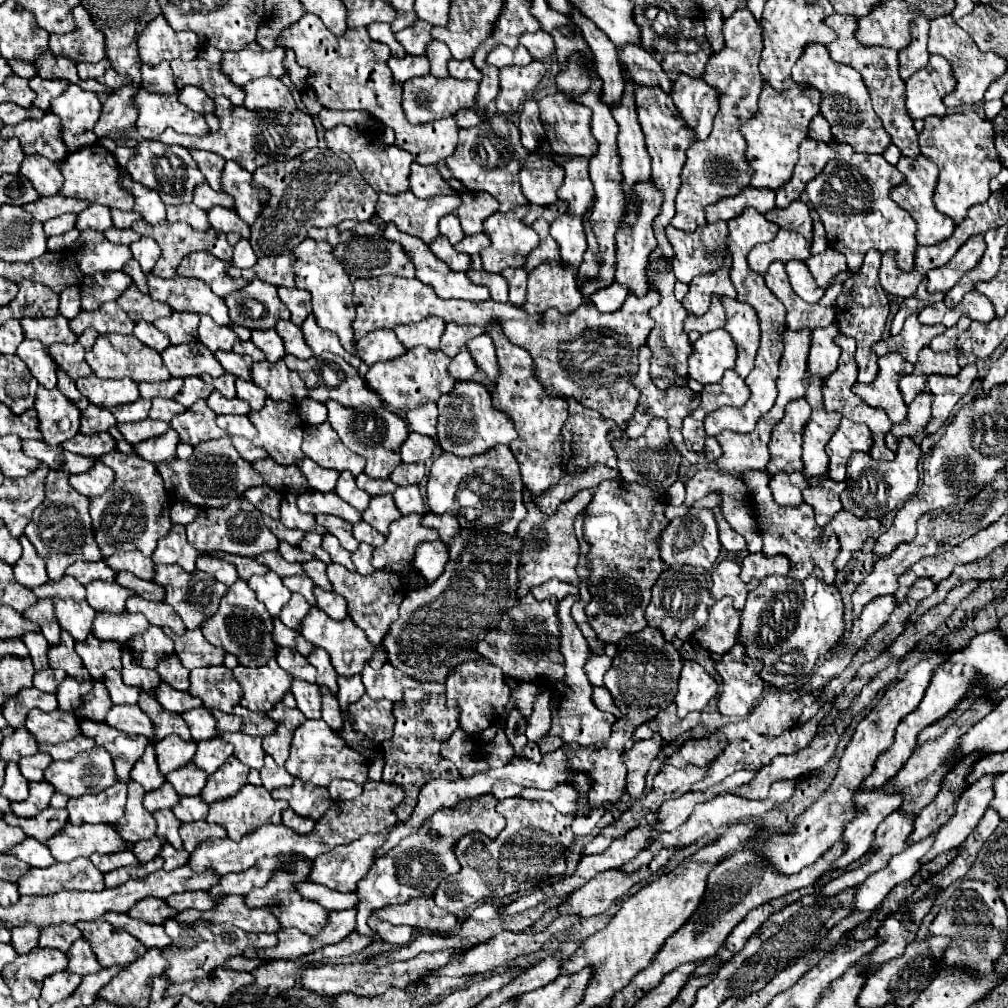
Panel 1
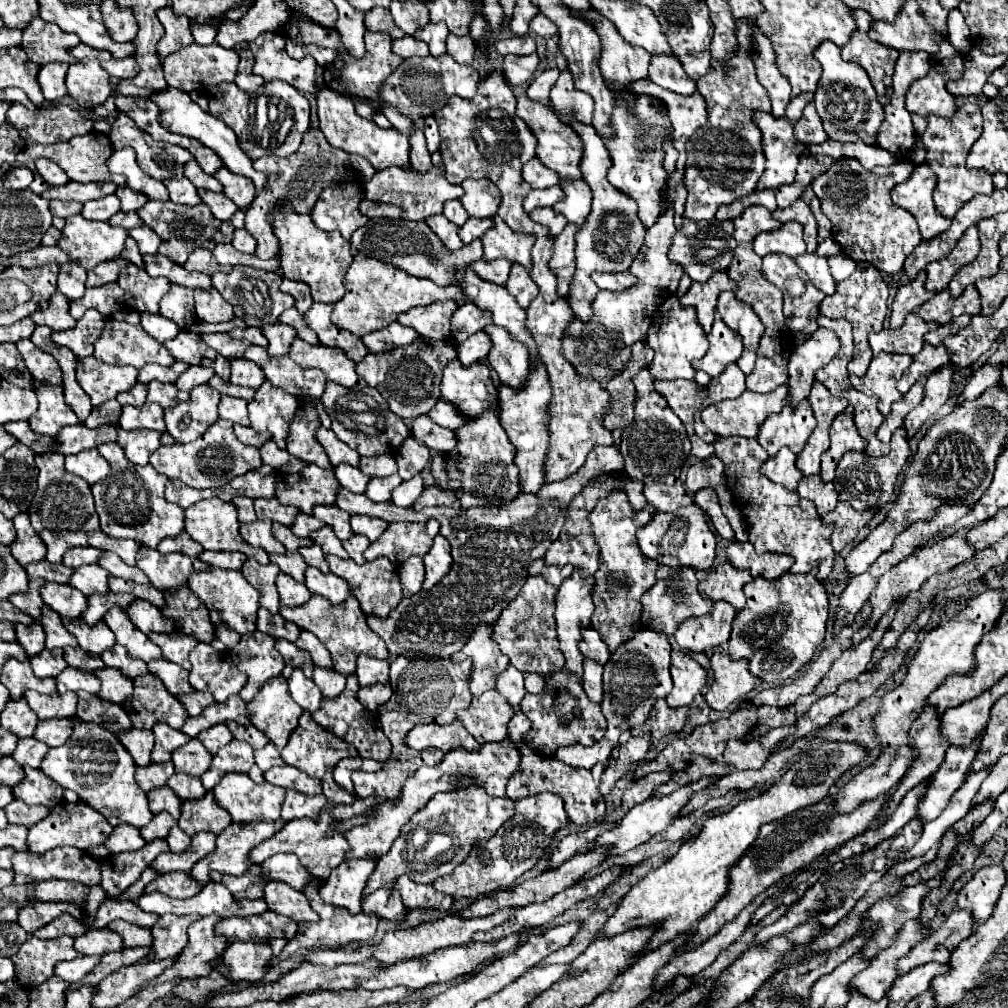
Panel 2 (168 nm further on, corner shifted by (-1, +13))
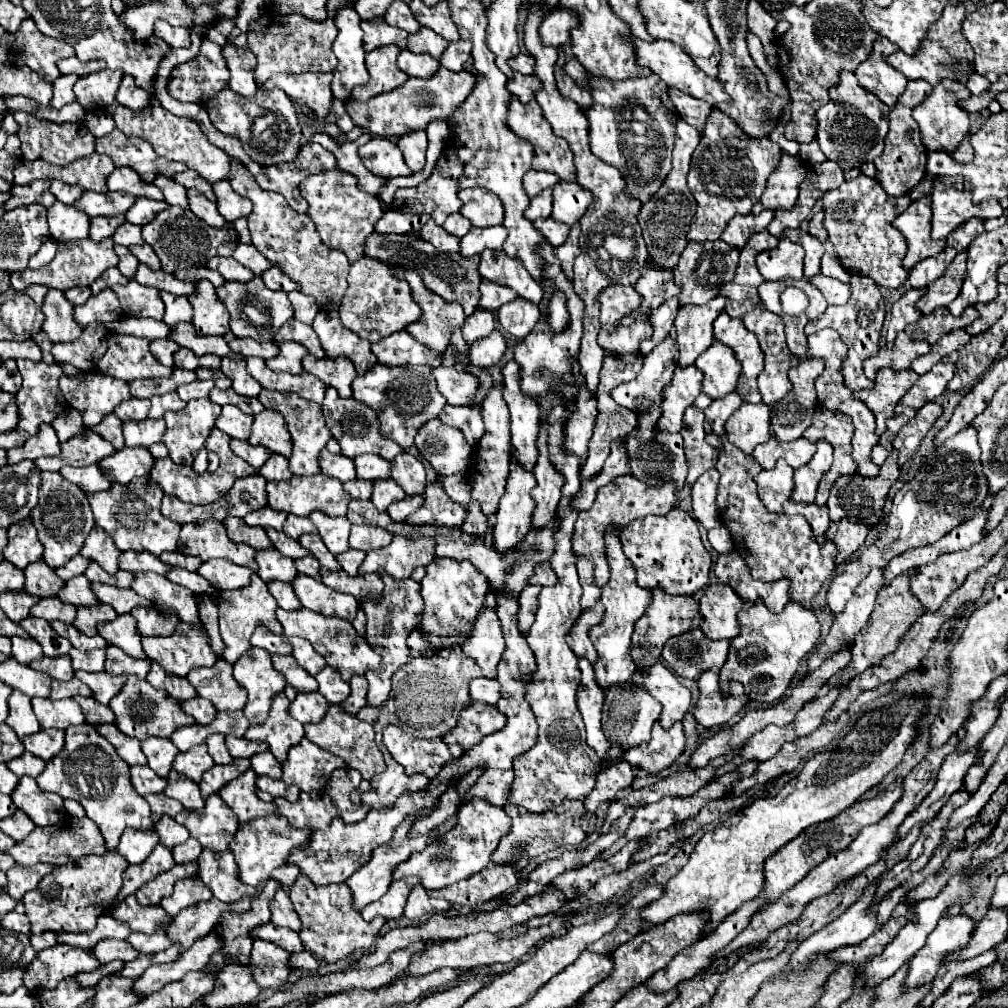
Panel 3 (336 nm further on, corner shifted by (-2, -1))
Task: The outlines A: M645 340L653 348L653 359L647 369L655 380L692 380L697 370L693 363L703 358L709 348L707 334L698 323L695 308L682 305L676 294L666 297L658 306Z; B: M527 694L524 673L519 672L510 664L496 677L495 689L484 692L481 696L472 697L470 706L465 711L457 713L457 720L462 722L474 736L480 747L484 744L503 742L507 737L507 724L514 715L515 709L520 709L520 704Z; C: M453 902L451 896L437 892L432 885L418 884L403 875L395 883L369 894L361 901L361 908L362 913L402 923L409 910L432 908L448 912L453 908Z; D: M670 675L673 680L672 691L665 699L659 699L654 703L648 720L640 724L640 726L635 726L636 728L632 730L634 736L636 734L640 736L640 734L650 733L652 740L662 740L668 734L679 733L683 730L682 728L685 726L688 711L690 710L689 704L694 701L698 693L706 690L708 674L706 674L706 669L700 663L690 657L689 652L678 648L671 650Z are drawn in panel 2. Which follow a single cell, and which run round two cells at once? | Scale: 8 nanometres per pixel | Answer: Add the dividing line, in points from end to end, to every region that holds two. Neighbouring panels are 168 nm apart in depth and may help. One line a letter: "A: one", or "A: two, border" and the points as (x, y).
A: one
B: two, border (494, 689), (505, 699), (515, 708)
C: two, border (393, 884), (392, 886), (398, 892), (398, 896), (407, 910)
D: two, border (665, 698), (665, 701), (673, 707), (688, 706)

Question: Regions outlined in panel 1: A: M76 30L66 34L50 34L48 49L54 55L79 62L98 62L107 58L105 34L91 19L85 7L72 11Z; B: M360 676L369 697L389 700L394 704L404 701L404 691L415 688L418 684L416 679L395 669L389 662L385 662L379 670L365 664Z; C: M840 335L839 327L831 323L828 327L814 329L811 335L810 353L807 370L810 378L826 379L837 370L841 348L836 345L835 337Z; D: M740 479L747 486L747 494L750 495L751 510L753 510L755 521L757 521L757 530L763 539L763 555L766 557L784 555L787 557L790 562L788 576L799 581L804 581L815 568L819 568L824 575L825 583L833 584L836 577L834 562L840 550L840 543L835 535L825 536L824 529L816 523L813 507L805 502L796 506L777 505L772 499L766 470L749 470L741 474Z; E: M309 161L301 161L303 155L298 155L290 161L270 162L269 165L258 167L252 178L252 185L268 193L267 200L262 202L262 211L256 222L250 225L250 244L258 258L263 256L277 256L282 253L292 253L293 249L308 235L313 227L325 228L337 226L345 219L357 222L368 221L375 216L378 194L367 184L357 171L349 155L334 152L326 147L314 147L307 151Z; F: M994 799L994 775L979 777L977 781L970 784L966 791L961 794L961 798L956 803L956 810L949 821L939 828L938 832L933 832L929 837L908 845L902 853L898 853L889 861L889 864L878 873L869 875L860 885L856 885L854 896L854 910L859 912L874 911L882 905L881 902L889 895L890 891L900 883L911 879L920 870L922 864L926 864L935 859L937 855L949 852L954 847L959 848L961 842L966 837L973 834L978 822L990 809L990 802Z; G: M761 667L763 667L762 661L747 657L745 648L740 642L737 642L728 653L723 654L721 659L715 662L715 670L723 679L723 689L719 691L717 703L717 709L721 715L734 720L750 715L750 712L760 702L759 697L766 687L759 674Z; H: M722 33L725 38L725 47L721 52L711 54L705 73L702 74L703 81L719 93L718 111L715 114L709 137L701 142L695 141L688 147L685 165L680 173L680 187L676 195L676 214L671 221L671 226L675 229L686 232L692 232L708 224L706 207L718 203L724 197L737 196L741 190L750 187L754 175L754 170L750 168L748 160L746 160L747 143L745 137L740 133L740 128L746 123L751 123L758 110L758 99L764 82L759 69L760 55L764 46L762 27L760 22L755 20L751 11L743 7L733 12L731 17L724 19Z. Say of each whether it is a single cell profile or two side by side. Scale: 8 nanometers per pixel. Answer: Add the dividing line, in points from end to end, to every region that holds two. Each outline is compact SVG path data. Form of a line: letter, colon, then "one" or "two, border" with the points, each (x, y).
A: one
B: one
C: one
D: one
E: one
F: two, border (936, 832), (930, 849), (921, 859), (922, 863)
G: one
H: one

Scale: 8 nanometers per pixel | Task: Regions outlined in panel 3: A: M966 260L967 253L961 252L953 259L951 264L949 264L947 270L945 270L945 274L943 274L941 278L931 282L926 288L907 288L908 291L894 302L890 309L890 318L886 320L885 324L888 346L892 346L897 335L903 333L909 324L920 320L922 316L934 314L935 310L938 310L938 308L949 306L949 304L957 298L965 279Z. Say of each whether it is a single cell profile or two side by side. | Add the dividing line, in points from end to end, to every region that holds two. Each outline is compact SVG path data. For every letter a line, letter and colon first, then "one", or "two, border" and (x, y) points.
A: two, border (926, 288), (925, 292), (915, 303), (916, 309), (922, 315)

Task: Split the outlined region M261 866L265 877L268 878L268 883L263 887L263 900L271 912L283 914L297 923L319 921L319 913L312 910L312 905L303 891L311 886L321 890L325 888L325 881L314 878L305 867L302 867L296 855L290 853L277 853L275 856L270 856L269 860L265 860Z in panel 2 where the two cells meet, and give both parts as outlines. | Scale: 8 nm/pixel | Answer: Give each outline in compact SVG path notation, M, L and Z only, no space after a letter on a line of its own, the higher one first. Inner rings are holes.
M277 853L275 856L270 856L269 860L265 860L261 866L268 881L286 882L298 891L304 891L311 886L319 890L325 888L325 881L314 878L305 867L302 867L294 854Z
M268 881L263 887L263 900L271 912L283 914L297 923L319 921L319 913L312 910L303 891L291 888L286 882Z

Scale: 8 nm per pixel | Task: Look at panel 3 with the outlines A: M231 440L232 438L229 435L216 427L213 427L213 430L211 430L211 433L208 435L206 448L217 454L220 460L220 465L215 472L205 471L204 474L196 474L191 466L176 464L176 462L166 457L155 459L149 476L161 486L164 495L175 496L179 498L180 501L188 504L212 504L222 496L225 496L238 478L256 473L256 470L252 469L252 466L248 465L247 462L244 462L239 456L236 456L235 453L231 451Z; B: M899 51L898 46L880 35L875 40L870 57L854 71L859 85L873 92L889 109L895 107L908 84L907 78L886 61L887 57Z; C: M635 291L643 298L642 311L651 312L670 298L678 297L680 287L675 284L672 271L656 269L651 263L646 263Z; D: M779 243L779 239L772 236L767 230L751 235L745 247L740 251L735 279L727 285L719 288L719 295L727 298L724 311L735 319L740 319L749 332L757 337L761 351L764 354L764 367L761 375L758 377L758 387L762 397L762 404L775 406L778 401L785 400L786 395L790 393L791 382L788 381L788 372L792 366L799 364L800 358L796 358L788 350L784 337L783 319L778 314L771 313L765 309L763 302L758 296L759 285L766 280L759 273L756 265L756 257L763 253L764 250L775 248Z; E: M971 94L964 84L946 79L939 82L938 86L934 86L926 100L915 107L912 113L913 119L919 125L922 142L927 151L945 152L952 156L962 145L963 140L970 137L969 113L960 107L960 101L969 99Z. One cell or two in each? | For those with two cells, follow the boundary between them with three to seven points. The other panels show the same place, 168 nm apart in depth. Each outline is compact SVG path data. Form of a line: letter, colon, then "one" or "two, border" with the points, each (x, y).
A: one
B: one
C: one
D: one
E: one

